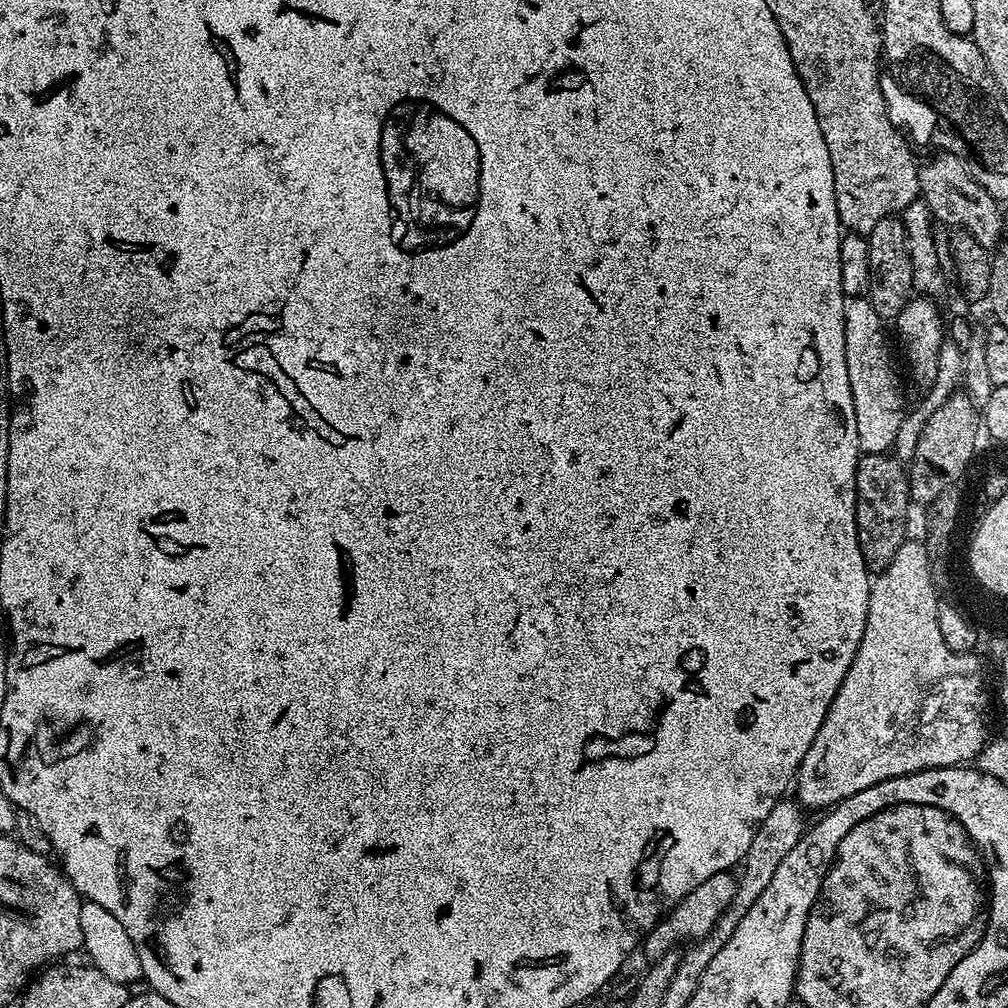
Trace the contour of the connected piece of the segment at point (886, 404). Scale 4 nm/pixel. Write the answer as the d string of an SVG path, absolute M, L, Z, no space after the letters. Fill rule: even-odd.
M866 298L849 299L844 305L844 349L850 374L850 390L854 398L854 414L858 422L858 442L861 453L887 453L893 444L894 455L901 462L911 462L919 436L927 420L961 387L964 379L964 353L952 338L945 339L938 354L938 374L927 389L924 405L904 420L904 402L900 399L900 376L892 369L892 348L884 333L885 321Z

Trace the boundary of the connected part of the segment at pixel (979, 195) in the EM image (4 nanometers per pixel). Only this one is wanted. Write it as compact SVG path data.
M943 150L937 151L937 156L929 164L921 163L920 170L920 194L919 199L926 202L926 206L932 211L933 221L949 224L949 229L969 232L983 248L995 249L1001 243L1000 235L1004 232L1004 220L1000 217L1001 205L994 199L984 187L966 170L966 166L958 157Z

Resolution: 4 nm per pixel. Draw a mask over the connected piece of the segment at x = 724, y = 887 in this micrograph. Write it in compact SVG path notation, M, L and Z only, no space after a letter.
M731 871L719 872L706 878L702 886L694 886L690 894L673 903L672 909L663 916L652 928L647 929L642 941L642 953L645 961L655 962L662 958L662 954L679 949L685 942L701 940L718 922L718 918L732 904L736 893L737 877Z

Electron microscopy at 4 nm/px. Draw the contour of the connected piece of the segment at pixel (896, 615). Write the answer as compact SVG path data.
M905 539L904 543L900 545L898 554L894 554L894 562L890 562L890 566L886 566L886 570L872 580L868 621L864 637L858 646L858 654L854 654L854 662L850 666L850 670L846 670L846 678L842 682L842 686L838 686L838 694L834 694L834 702L830 702L830 710L826 714L810 750L806 750L806 756L800 760L800 768L796 771L794 781L794 792L796 788L794 796L805 809L827 810L839 804L840 801L850 798L878 782L886 782L890 778L898 778L931 768L954 768L967 765L977 759L984 745L990 739L990 733L988 733L988 692L984 689L984 664L976 657L975 651L955 652L950 650L950 646L946 646L942 633L938 631L938 614L942 607L942 601L936 597L938 589L931 578L927 546L919 539L912 539Z

